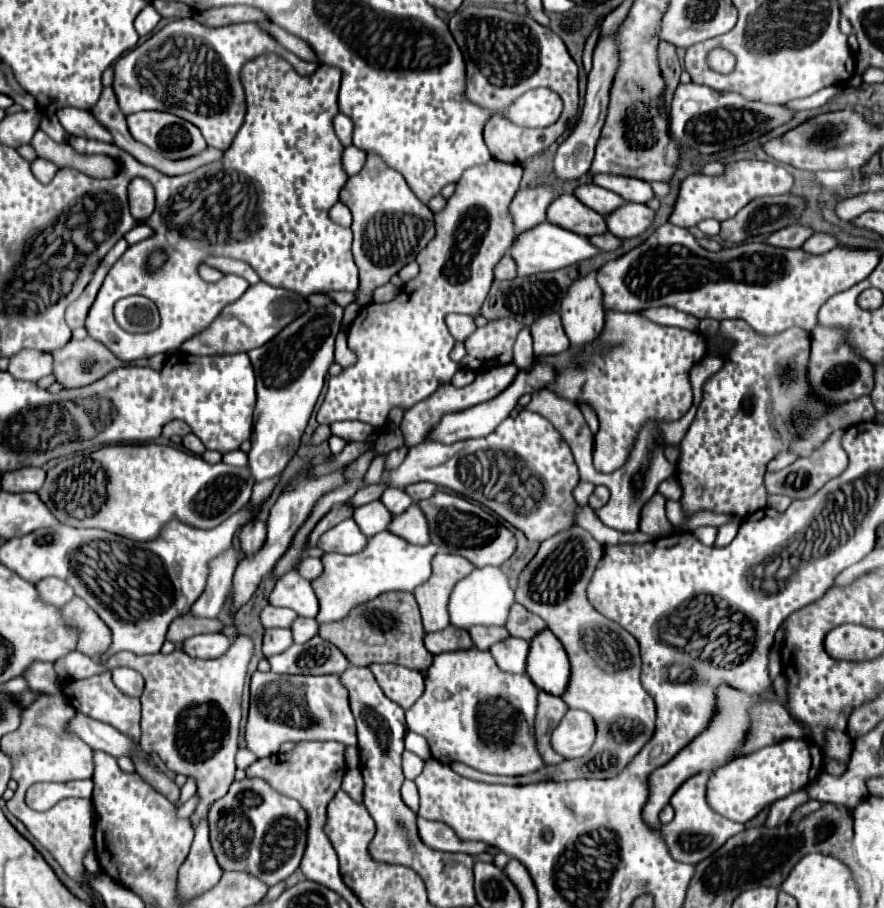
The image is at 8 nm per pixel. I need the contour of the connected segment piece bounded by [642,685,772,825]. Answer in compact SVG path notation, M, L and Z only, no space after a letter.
M722 685L722 687L718 689L718 713L716 713L714 721L710 723L710 727L708 727L698 739L694 739L688 747L684 747L668 765L662 765L660 769L656 769L656 771L650 775L650 779L648 779L648 783L650 783L650 799L648 799L648 803L646 803L646 807L644 807L644 813L642 813L648 825L660 825L658 813L668 805L670 797L674 795L674 791L676 791L690 775L696 775L696 773L700 773L700 771L704 771L704 769L712 769L712 765L724 761L726 757L730 757L730 753L732 753L732 755L738 753L738 747L740 747L738 741L742 741L742 737L746 735L746 729L748 729L748 711L750 711L750 707L756 705L756 703L760 703L760 701L770 699L770 697L772 697L772 691L766 693L766 697L754 701L752 697L740 693L740 691L732 689L732 687Z

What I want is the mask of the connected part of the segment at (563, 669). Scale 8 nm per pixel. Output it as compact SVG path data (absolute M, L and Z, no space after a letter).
M550 631L538 633L530 641L526 675L534 685L550 695L558 695L570 683L570 659L564 645Z

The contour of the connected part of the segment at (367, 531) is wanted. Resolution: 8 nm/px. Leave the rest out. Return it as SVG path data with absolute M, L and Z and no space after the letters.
M372 501L368 505L362 505L354 511L354 521L358 523L360 531L366 535L366 537L374 537L376 533L382 533L390 527L390 521L392 521L392 515L390 511L382 505L382 501Z

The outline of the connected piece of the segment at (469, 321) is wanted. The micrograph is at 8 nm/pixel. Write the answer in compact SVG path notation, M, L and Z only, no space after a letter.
M448 315L446 325L456 341L464 341L476 329L474 315Z

